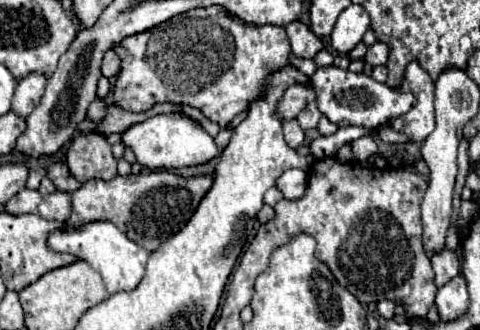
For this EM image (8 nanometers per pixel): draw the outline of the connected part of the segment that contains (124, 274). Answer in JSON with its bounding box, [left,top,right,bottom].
[48,222,148,294]

